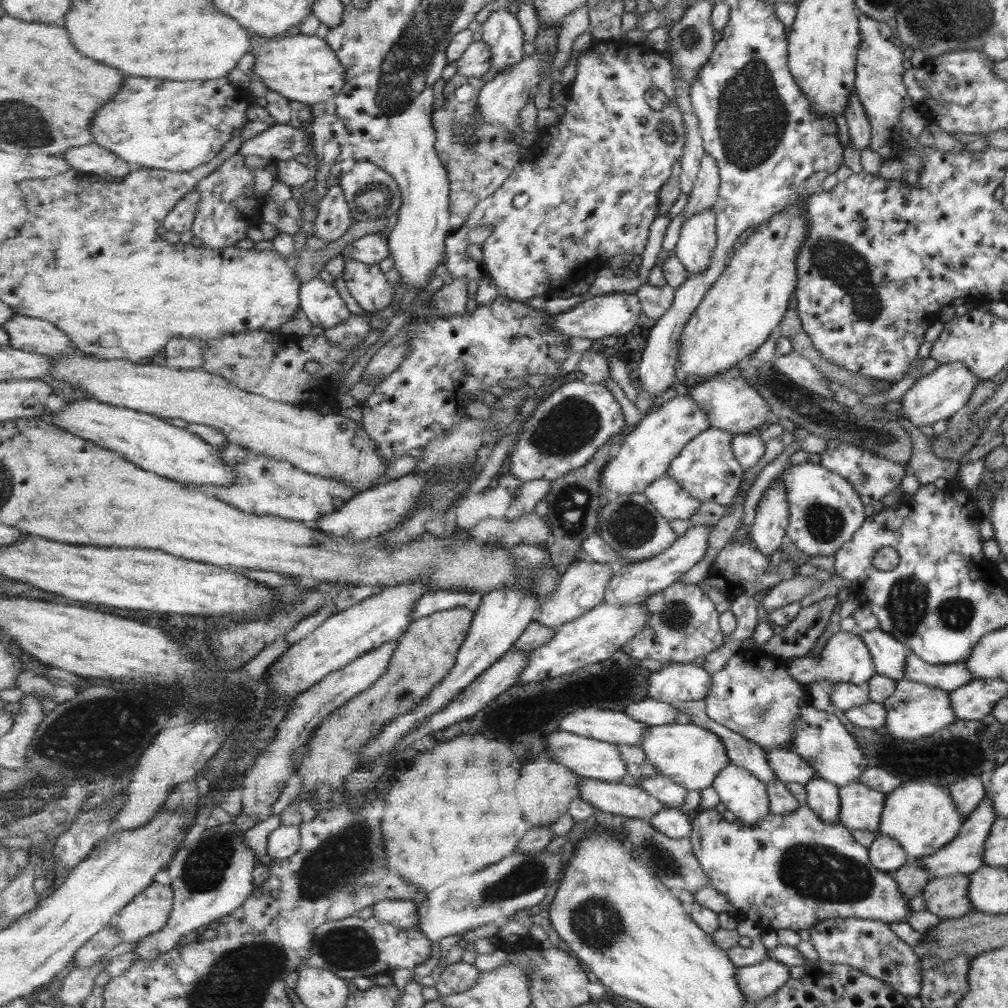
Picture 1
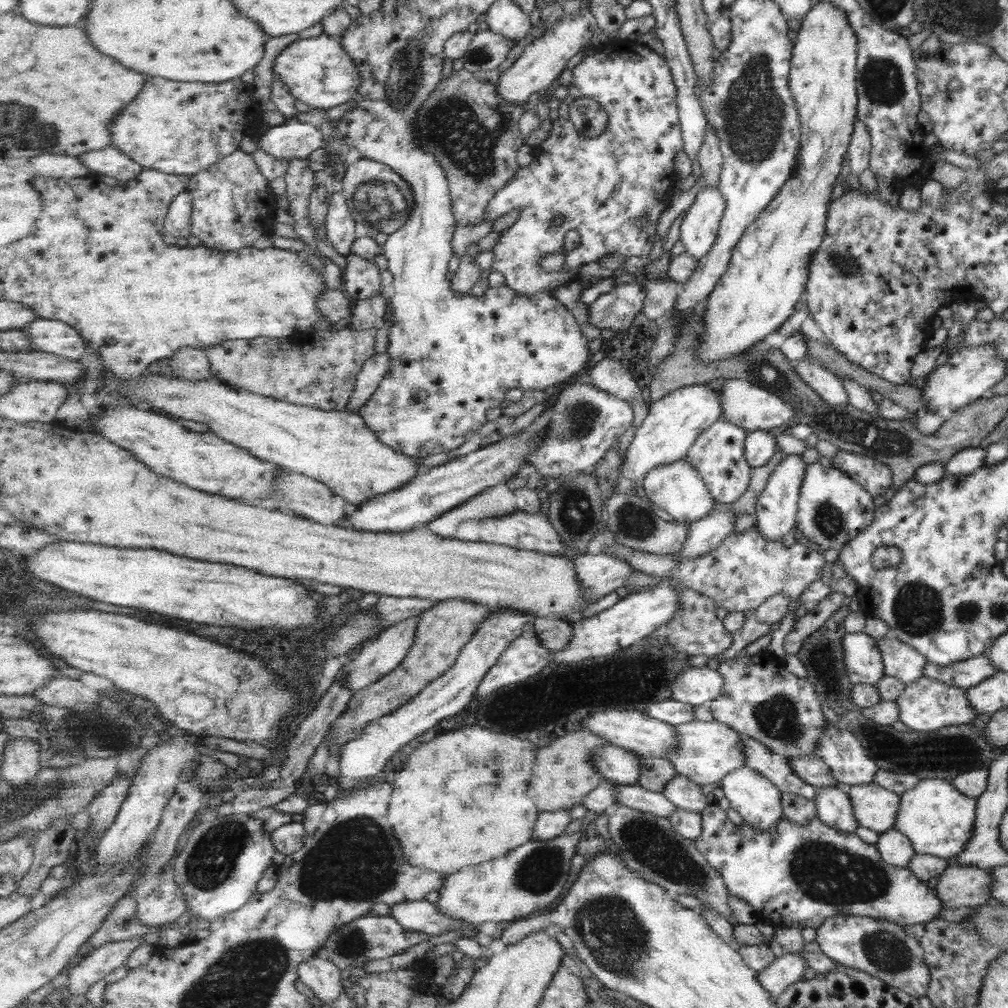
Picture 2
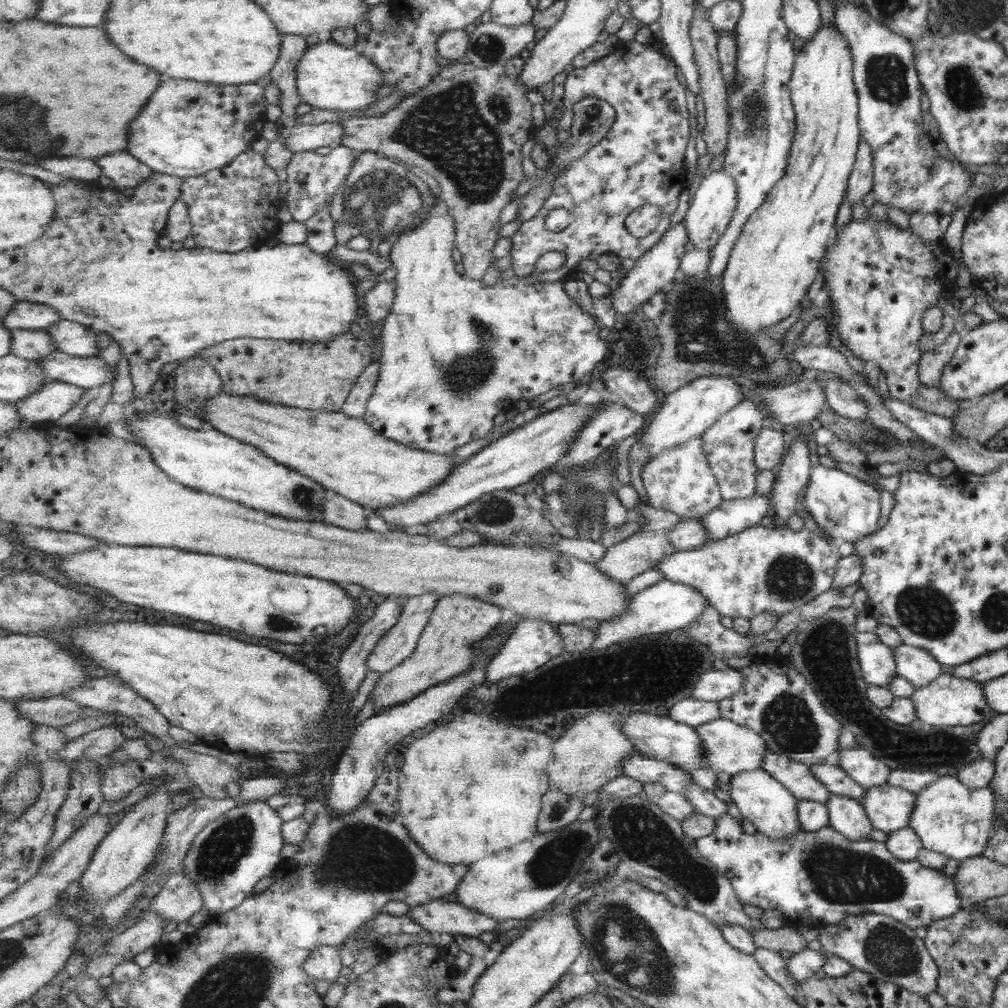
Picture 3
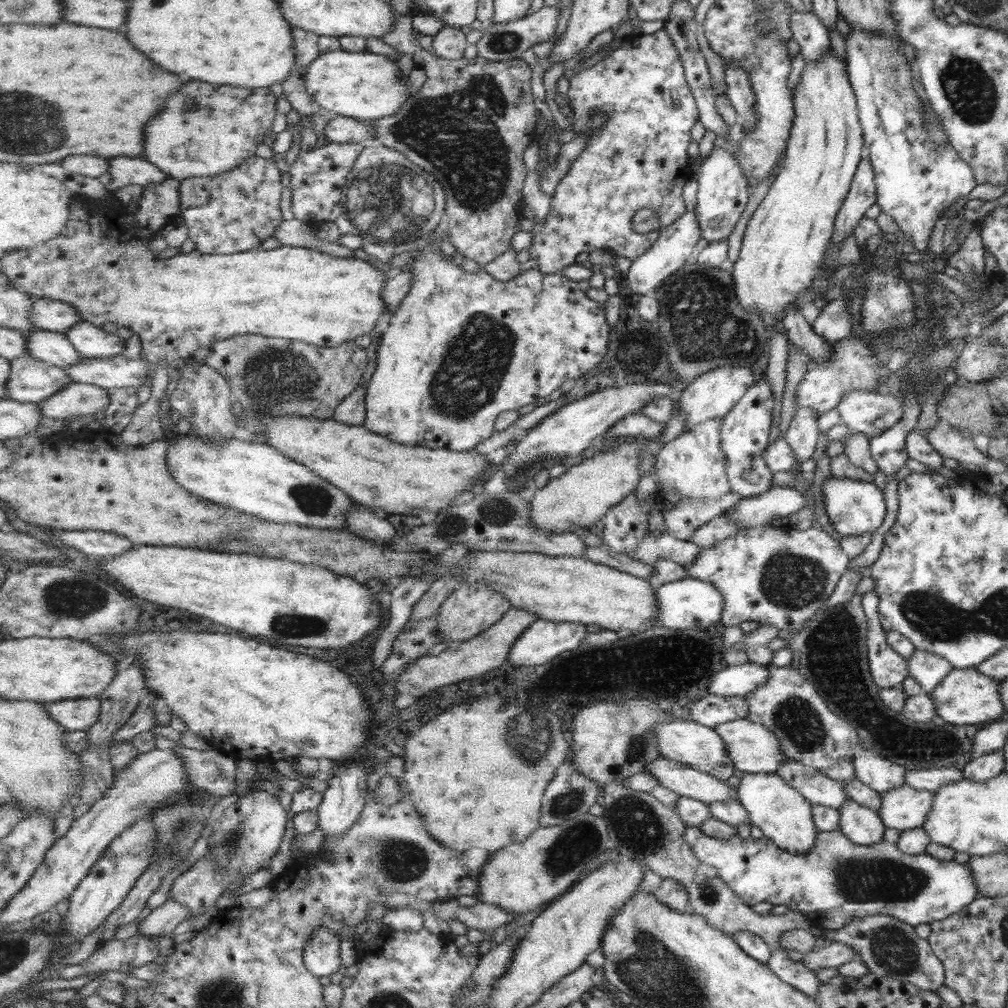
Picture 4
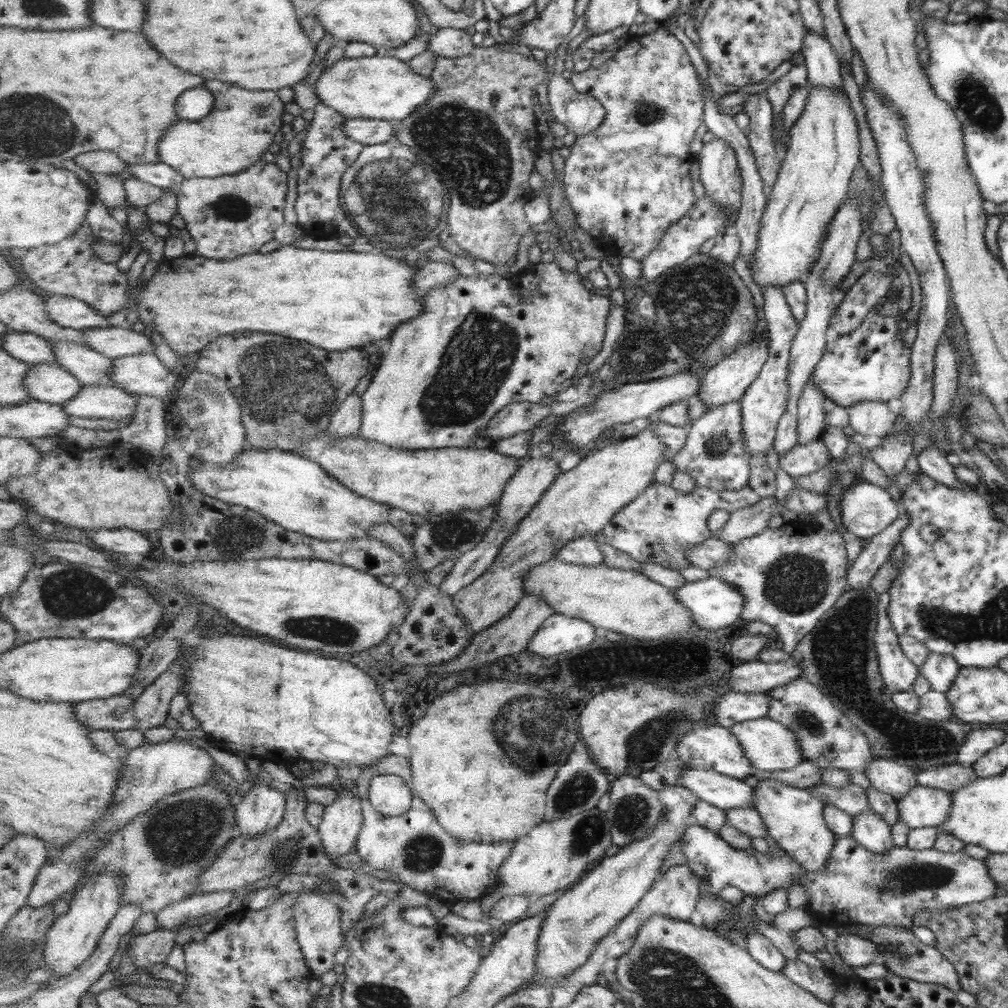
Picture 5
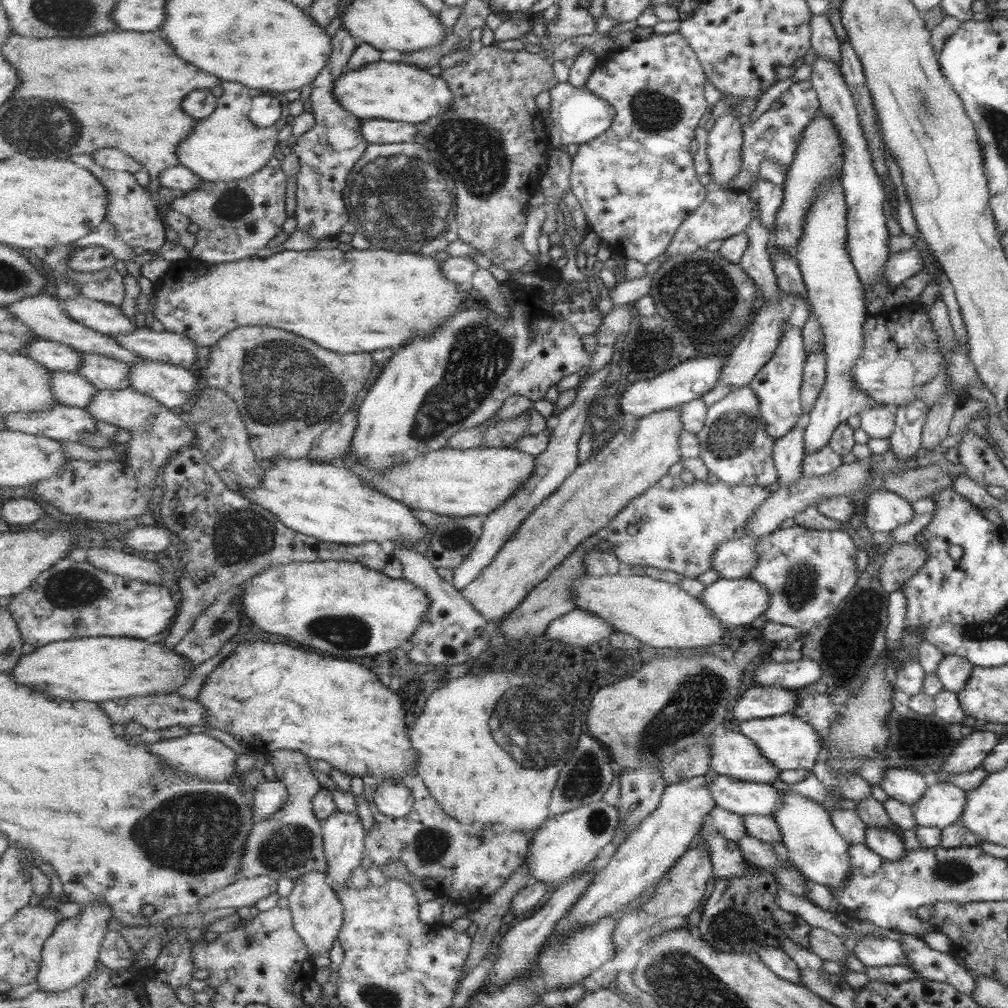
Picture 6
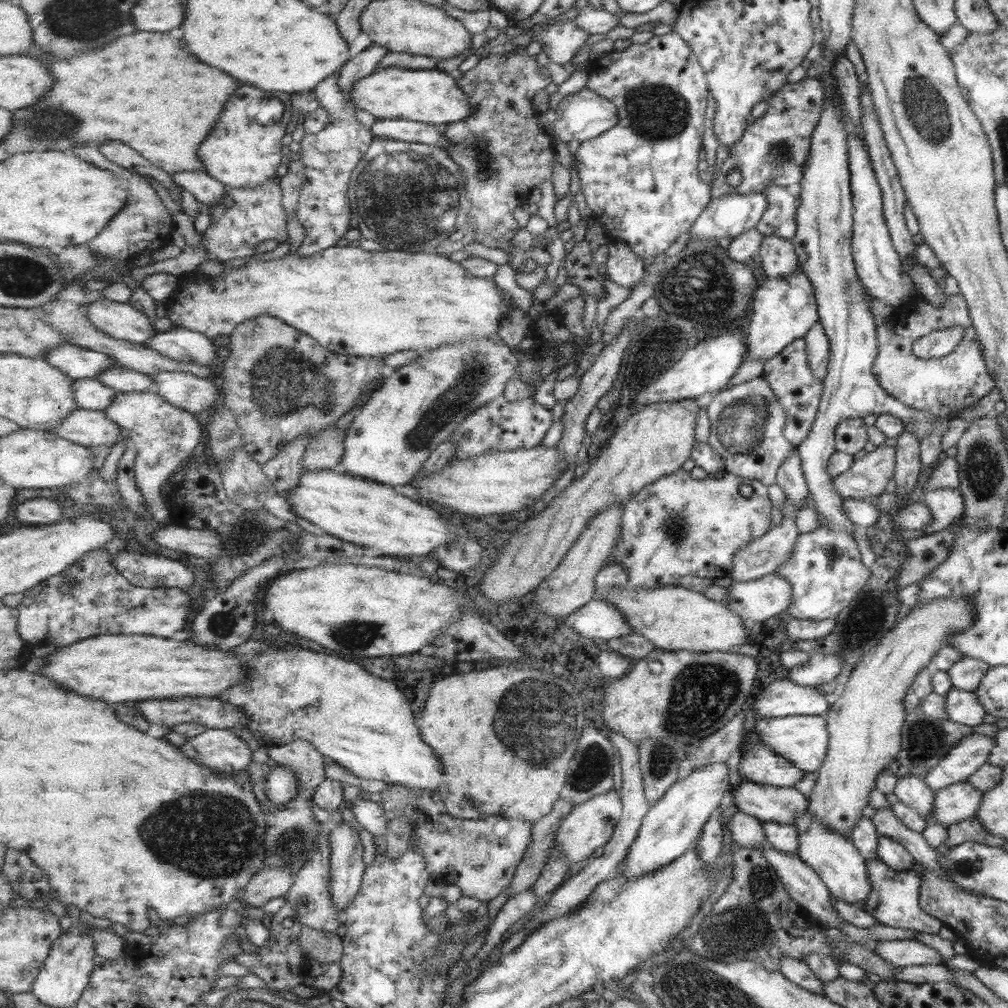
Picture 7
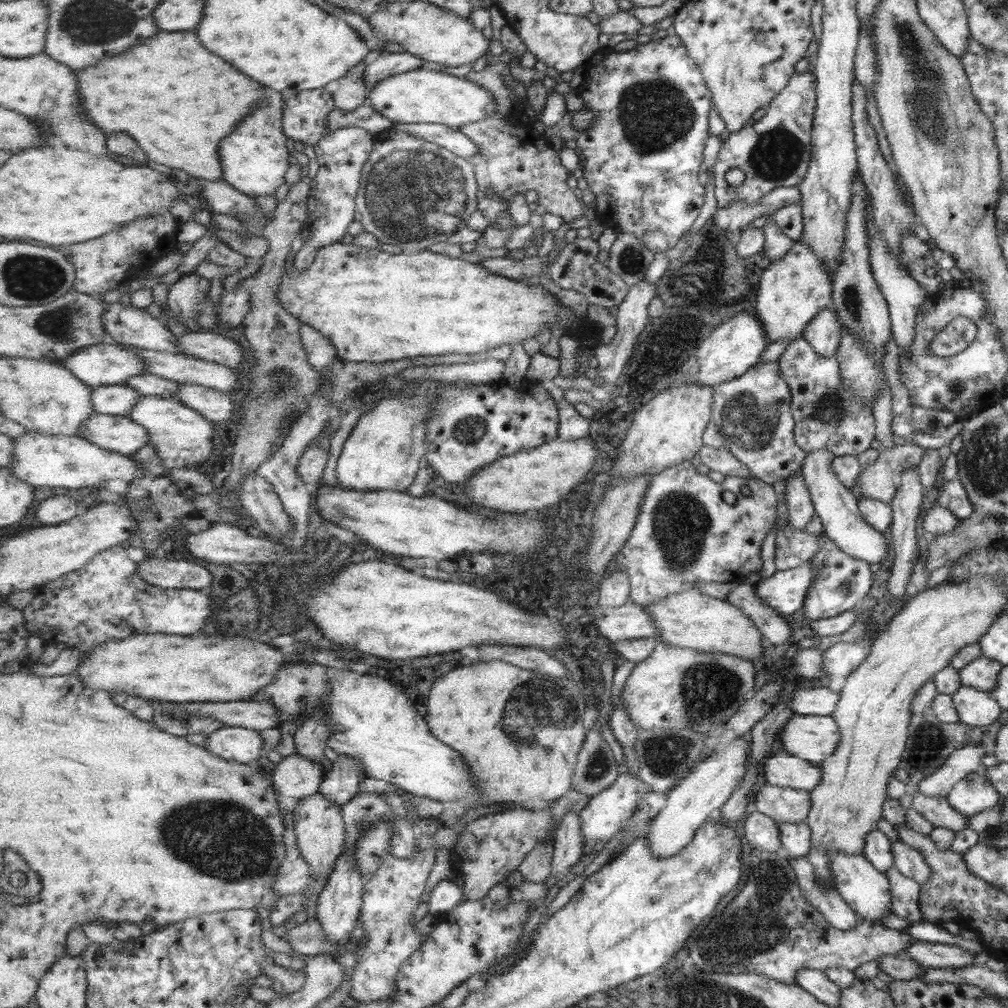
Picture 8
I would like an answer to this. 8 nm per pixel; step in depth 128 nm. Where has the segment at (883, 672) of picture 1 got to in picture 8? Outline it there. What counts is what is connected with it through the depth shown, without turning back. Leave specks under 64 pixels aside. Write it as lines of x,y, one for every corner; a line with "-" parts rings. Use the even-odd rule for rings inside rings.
979,655
958,670
960,684
981,692
990,692
995,686
998,672
1002,666
1003,664
996,660

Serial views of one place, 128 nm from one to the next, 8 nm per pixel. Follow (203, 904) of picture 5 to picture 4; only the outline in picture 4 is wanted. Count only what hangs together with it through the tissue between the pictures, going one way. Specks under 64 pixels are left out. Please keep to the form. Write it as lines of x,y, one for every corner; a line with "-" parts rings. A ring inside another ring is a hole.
172,897
162,905
153,909
139,924
139,933
142,936
162,936
171,934
182,922
189,922
192,916
190,908
177,902

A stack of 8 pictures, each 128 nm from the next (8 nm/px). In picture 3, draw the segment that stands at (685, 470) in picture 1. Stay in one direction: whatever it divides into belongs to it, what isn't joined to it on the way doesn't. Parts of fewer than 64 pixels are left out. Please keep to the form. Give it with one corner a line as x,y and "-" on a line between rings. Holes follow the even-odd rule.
742,399
700,435
708,464
711,465
712,472
720,484
724,501
747,499
754,494
755,472
758,468
753,462
752,448
757,433
761,432
765,425
766,420
760,406
752,400

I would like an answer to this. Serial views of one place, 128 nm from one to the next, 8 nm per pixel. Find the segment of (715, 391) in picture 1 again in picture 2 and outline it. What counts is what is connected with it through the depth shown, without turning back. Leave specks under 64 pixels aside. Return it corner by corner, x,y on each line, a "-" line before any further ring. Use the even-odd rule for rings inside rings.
725,379
721,388
716,392
719,392
721,396
722,418
747,431
769,431
770,428
775,428
786,420
790,422
796,411
794,406
790,402
782,400
779,394
767,392
766,389
759,388
746,380

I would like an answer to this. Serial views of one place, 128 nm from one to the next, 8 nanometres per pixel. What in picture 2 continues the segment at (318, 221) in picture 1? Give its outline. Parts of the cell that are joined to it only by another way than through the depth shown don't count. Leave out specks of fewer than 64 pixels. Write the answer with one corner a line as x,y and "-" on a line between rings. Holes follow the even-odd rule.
337,191
332,196
324,227
326,240
331,243
333,249
340,254
348,255
359,236
359,222
351,216
345,199
342,191

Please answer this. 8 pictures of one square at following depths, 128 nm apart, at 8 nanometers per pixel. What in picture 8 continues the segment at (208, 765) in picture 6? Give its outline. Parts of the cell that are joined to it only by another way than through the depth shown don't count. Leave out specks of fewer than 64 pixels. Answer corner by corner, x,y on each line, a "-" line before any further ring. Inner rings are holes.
223,727
206,737
209,752
241,764
254,764
262,755
263,738
252,728

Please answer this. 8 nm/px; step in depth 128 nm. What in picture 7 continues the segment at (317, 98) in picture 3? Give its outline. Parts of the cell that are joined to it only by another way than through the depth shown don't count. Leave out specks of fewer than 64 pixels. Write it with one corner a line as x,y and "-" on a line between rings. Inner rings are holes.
385,68
359,80
352,90
352,107
358,106
381,119
411,120
435,125
459,122
473,114
472,100
458,80
438,69
411,71

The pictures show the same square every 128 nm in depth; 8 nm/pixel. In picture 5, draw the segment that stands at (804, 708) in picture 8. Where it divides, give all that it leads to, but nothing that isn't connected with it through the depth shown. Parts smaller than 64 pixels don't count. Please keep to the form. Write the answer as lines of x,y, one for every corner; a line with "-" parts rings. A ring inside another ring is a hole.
729,691
720,696
712,706
717,725
729,728
732,724
761,718
768,709
765,692
747,693

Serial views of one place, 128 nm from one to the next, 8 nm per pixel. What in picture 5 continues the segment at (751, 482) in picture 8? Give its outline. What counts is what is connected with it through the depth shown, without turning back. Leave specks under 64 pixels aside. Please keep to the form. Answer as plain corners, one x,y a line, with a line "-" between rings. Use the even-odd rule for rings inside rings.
653,483
645,493
641,494
628,507
621,508
617,516
602,532
605,536
605,544
623,552
635,561
643,564
659,564
666,568
677,570
690,566
687,552
689,548
697,547
711,538
706,522
708,516
714,512
723,510
728,514
752,507
760,500
760,497
746,485
740,490
713,490
705,486
695,486
687,494
679,494
671,484

